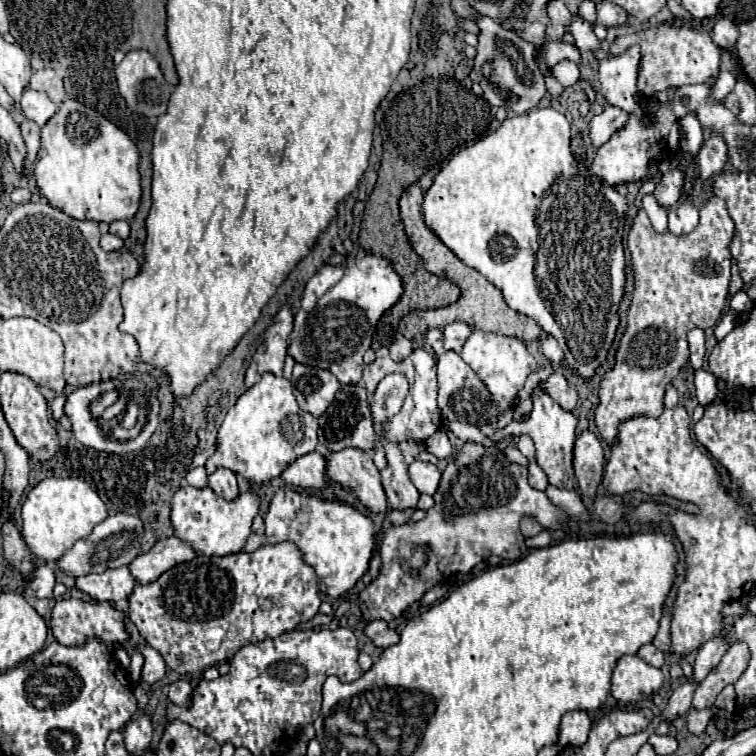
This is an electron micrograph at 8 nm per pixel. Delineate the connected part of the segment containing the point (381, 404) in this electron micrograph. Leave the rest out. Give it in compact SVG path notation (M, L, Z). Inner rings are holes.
M400 372L388 374L378 384L378 388L372 396L372 402L370 402L370 410L374 416L374 428L378 434L382 432L380 424L400 410L406 394L408 394L408 378Z

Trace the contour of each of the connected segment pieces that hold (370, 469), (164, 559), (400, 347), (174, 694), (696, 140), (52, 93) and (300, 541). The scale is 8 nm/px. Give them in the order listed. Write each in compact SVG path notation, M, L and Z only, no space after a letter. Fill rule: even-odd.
M344 448L340 452L326 454L326 476L350 488L372 512L386 512L388 502L380 482L380 470L376 468L372 454L358 448Z
M172 536L172 538L158 540L154 544L154 548L150 548L142 556L138 556L128 568L138 584L150 584L162 572L170 570L172 566L176 566L180 562L192 560L194 556L196 556L196 552L186 542Z
M402 338L402 340L396 340L392 346L390 346L390 356L396 360L396 362L402 362L410 356L412 352L412 342Z
M176 680L174 684L170 684L170 692L168 692L168 698L174 702L174 704L180 704L180 706L186 706L190 702L190 694L192 694L192 686L186 682L186 680Z
M688 112L678 122L680 122L681 150L692 154L692 156L696 156L698 150L700 150L700 144L704 140L704 130L702 130L702 124L700 124L696 112Z
M52 68L34 70L32 76L30 76L30 88L38 90L38 92L44 92L56 104L60 104L66 96L64 86L62 86L62 78Z
M280 488L270 502L264 522L268 544L286 540L294 542L302 550L304 560L316 570L322 594L334 600L352 590L354 584L370 572L376 534L374 522L358 508L342 500L324 500L310 494L300 494L292 488Z

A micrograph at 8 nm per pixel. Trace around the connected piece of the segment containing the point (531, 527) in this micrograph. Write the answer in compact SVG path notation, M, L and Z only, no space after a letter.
M522 518L522 524L520 524L520 532L524 538L532 538L536 534L540 534L544 528L534 520L534 518Z

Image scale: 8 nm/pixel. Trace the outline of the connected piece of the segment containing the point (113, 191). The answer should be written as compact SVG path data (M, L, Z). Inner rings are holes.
M66 100L60 104L58 112L42 128L42 148L34 162L34 176L40 194L48 198L50 206L78 220L112 224L116 220L132 220L140 206L142 188L140 188L138 164L140 164L140 152L122 128L118 128L114 122L110 122L96 110L76 100Z

